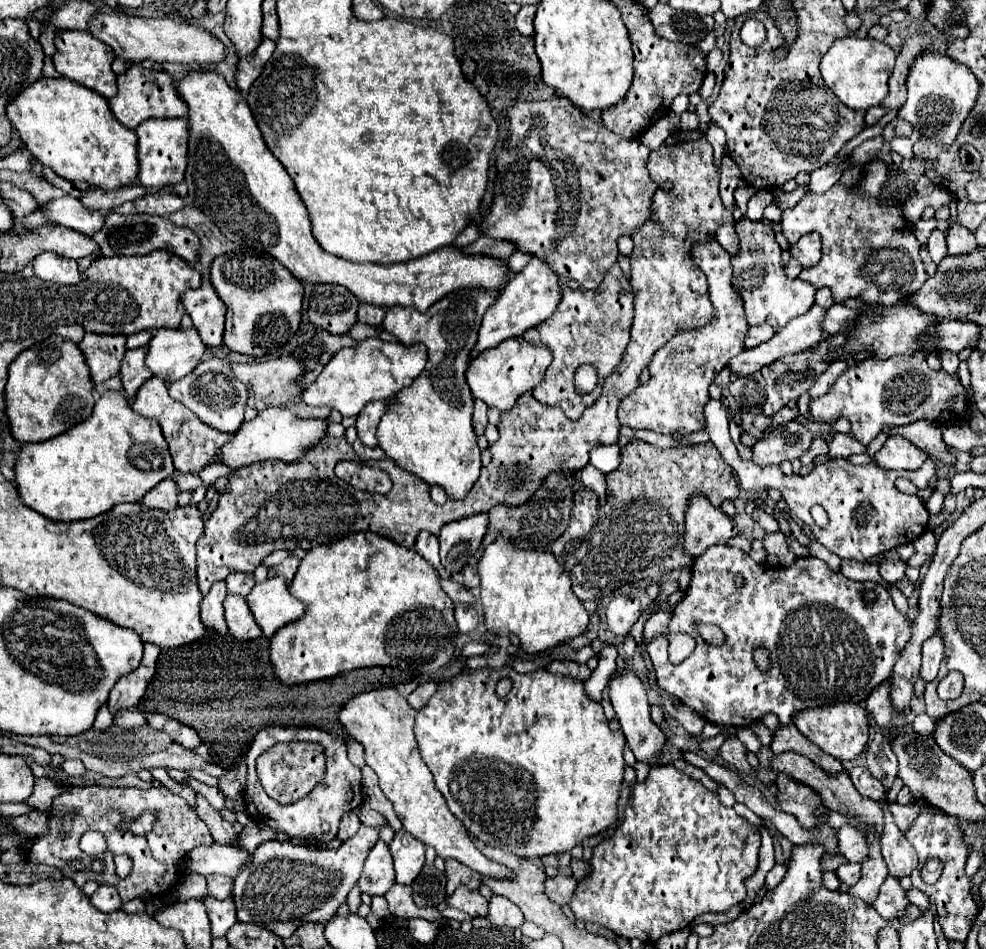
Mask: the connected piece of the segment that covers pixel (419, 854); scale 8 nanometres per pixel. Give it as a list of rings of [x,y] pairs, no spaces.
[[[399,830],[389,844],[389,850],[395,866],[395,882],[411,884],[425,864],[425,846],[405,830]]]

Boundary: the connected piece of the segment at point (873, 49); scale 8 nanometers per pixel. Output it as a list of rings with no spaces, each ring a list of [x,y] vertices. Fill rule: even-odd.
[[[841,38],[825,52],[819,62],[821,76],[831,92],[851,110],[867,110],[885,100],[889,86],[887,80],[895,66],[895,52],[885,42],[871,38]]]

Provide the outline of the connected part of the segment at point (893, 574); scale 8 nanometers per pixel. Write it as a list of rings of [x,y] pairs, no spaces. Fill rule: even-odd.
[[[883,560],[879,564],[879,574],[887,584],[895,584],[897,580],[901,580],[905,576],[905,564],[903,562],[889,562]]]

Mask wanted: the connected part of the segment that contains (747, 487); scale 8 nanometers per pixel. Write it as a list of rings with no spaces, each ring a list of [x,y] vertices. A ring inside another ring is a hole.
[[[709,400],[705,406],[705,422],[707,422],[707,434],[715,448],[721,452],[725,462],[735,470],[741,490],[745,490],[751,496],[765,496],[765,488],[777,488],[781,490],[787,508],[803,520],[815,540],[835,552],[841,558],[849,560],[869,560],[875,554],[883,554],[887,550],[893,550],[897,546],[909,544],[915,538],[919,538],[929,520],[929,512],[919,496],[907,496],[895,488],[897,478],[911,480],[917,488],[927,488],[931,476],[935,476],[935,462],[927,460],[919,470],[915,472],[893,472],[885,470],[877,464],[867,466],[855,466],[849,460],[827,460],[825,464],[815,466],[807,476],[785,476],[779,466],[757,466],[755,462],[743,462],[739,458],[739,452],[729,436],[729,422],[725,406],[719,400]],[[821,504],[829,514],[829,526],[819,528],[815,526],[809,510],[811,506]]]

